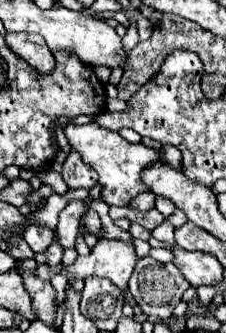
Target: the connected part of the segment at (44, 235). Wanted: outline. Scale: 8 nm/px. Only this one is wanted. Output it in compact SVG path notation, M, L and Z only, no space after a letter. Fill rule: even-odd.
M26 227L24 231L24 241L30 245L30 249L34 253L44 253L50 239L52 239L52 229L42 229L42 227Z

